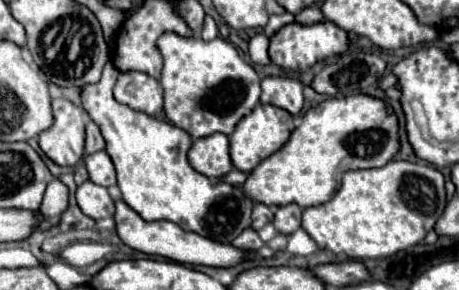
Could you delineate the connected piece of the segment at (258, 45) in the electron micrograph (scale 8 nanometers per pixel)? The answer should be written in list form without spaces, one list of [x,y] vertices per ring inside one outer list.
[[[255,34],[249,40],[249,56],[251,56],[251,60],[257,62],[257,64],[269,64],[267,46],[269,46],[269,38],[265,34]]]

